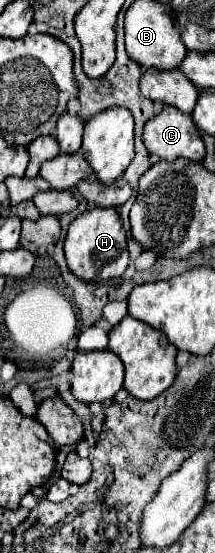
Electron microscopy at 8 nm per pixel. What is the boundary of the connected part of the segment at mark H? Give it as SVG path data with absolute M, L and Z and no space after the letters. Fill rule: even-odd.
M92 208L82 216L78 216L68 228L64 252L70 272L80 280L100 282L100 280L122 276L130 258L126 248L126 232L122 228L122 220L118 212L112 208Z

